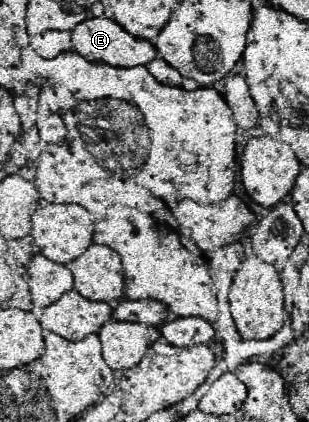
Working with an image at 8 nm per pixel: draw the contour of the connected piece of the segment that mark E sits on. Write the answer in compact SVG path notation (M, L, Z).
M93 17L75 25L71 31L71 45L73 51L77 51L87 61L101 61L111 67L147 67L157 57L157 51L151 41L137 39L125 33L119 23L105 17Z

